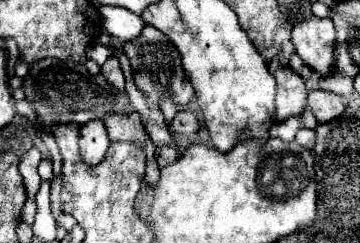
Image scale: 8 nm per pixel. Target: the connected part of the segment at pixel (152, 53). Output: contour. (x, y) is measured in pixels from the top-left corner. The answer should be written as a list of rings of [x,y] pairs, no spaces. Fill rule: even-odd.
[[[145,25],[145,29],[141,31],[141,35],[137,39],[125,43],[125,55],[131,61],[135,83],[149,97],[151,107],[159,107],[161,91],[165,91],[165,89],[169,89],[169,93],[173,93],[179,107],[185,107],[191,101],[195,91],[193,91],[189,77],[185,75],[185,71],[181,67],[181,57],[177,53],[175,45],[171,41],[167,41],[159,29],[155,29],[153,25]]]

